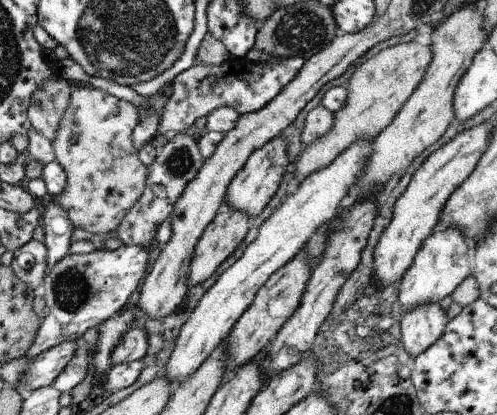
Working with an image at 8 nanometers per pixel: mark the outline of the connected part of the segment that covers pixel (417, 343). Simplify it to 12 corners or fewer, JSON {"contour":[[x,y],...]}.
{"contour":[[438,303],[402,314],[400,344],[417,357],[448,324]]}

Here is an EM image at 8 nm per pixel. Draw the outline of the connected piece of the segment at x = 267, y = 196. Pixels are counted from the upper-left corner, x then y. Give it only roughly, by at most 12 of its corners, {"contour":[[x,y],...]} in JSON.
{"contour":[[284,137],[254,150],[223,205],[257,217],[288,166]]}

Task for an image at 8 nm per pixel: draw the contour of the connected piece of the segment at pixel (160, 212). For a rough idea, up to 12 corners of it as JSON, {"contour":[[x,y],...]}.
{"contour":[[177,133],[155,151],[141,198],[118,225],[123,245],[157,250],[158,225],[205,159]]}

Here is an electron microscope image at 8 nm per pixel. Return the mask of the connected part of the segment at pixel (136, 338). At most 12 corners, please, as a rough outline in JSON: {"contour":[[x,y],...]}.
{"contour":[[130,326],[113,346],[110,364],[146,354],[144,329]]}

